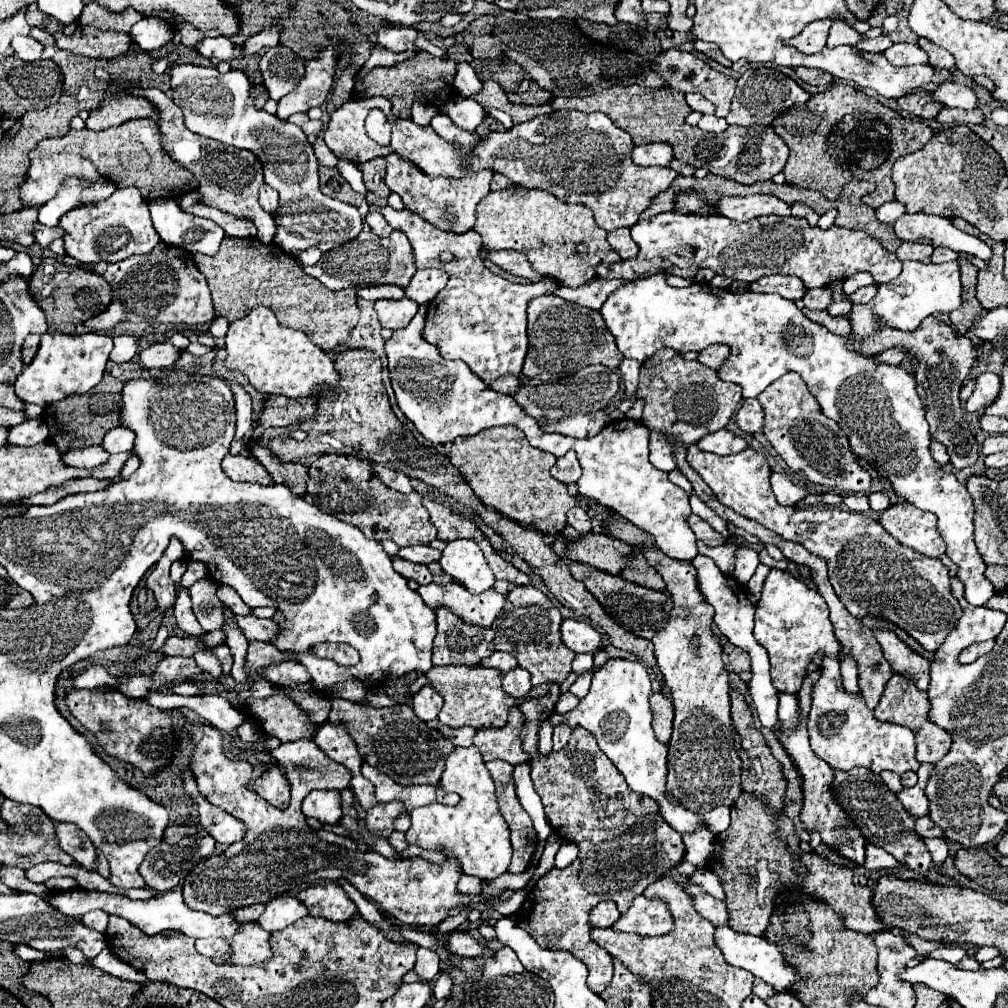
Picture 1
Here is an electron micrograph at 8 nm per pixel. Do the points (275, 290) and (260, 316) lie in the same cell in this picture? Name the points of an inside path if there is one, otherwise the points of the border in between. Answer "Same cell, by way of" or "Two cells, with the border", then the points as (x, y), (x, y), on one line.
Two cells, with the border (230, 324), (237, 319), (246, 317), (255, 307), (265, 306), (275, 313), (279, 323), (291, 327), (291, 329), (303, 331), (319, 349), (322, 349)

